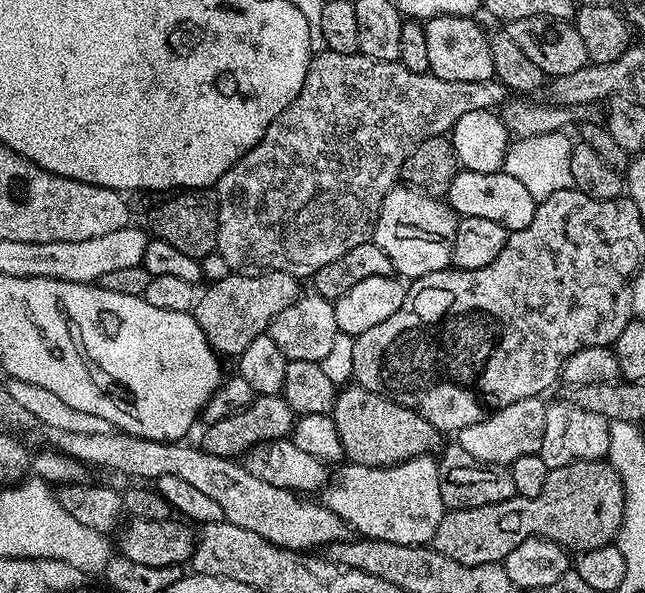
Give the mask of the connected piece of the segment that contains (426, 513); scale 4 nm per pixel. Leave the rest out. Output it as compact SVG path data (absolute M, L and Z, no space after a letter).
M431 455L427 456L415 456L409 460L403 460L401 464L395 466L389 466L386 468L371 468L370 466L362 466L361 464L353 464L351 462L344 462L339 465L340 469L335 469L334 477L331 483L323 489L322 503L324 507L329 508L334 514L338 514L338 518L344 521L345 525L349 529L352 528L358 532L361 537L370 540L385 540L386 542L394 542L395 544L414 544L417 546L428 546L431 545L434 534L438 530L438 522L442 522L442 518L445 514L445 506L442 502L442 494L440 493L440 465Z

